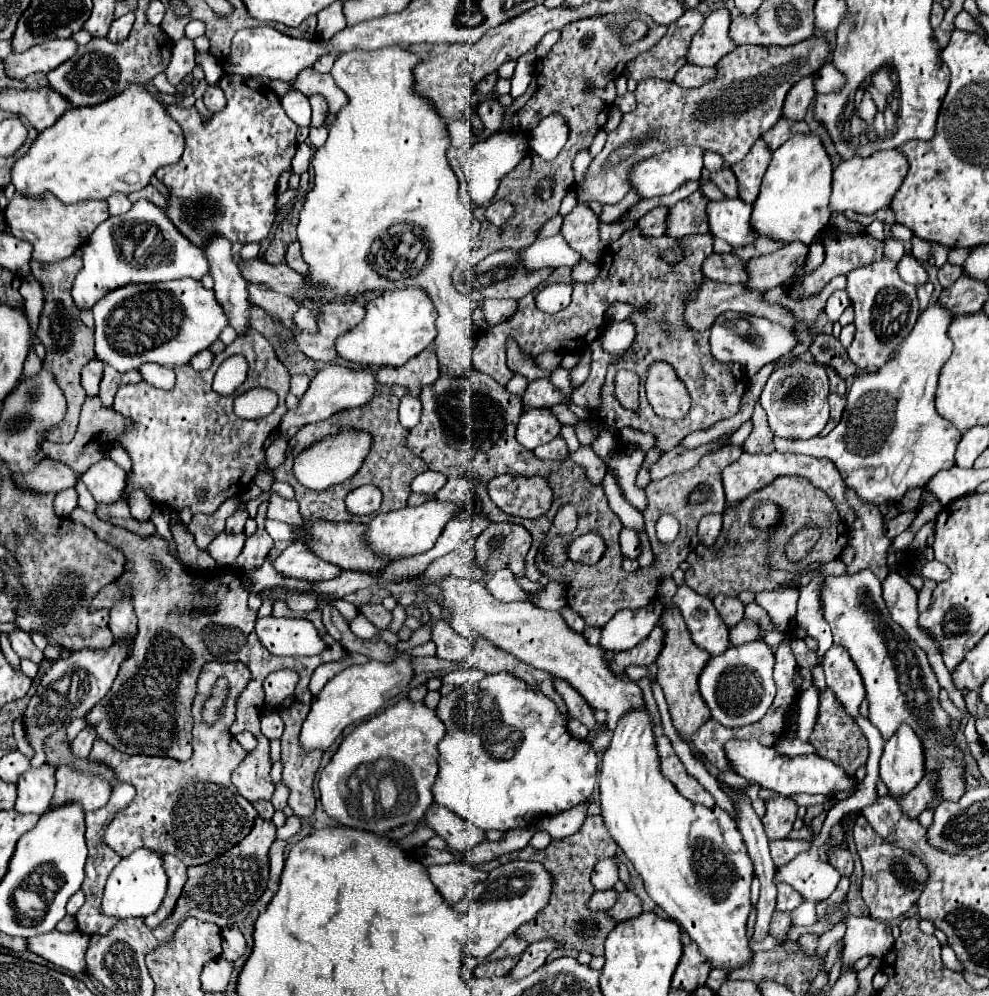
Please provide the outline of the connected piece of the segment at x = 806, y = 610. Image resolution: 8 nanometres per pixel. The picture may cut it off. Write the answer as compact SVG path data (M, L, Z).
M815 575L805 587L801 587L801 597L797 605L797 625L801 625L813 639L819 641L817 649L818 664L822 666L823 653L833 645L829 623L823 617L821 605L821 587L825 583L825 575Z

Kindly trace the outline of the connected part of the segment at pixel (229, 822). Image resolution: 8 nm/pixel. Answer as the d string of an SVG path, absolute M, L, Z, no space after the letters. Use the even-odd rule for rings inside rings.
M207 663L201 671L199 677L199 685L197 685L197 697L193 701L193 731L195 739L193 739L193 757L189 761L175 761L169 757L143 757L143 755L125 755L121 751L115 751L115 747L107 745L105 741L95 741L89 761L97 761L97 763L105 763L113 773L115 779L119 779L121 783L129 783L137 789L135 799L115 815L115 819L111 821L111 825L105 829L103 841L121 857L131 855L135 849L151 849L151 851L159 851L161 855L165 853L173 853L175 857L179 857L187 867L191 865L203 865L209 863L211 859L223 855L227 849L231 849L233 845L237 845L241 839L245 839L255 823L257 811L255 807L239 795L239 791L233 787L231 783L231 773L237 769L237 765L249 755L229 733L231 723L235 721L235 699L237 695L243 691L243 687L249 683L249 669L243 663ZM219 677L227 679L227 697L225 697L225 705L221 709L219 719L213 725L207 725L201 717L203 705L205 701L211 697L211 691L215 687L215 681Z

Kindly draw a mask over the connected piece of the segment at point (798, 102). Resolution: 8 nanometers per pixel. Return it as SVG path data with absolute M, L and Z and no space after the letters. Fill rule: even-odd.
M813 77L801 79L787 93L787 99L785 99L785 105L783 105L783 117L791 119L791 121L803 121L813 97L815 97Z

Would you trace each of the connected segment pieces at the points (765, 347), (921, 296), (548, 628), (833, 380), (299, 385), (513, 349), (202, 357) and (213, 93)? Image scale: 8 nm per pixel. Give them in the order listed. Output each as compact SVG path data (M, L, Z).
M727 311L717 317L717 321L711 325L711 351L715 359L719 361L735 361L739 363L747 375L755 375L763 365L787 355L797 345L797 331L795 327L783 327L777 325L765 317L755 315L743 315L735 311Z
M927 281L927 283L917 289L917 297L919 303L921 303L921 309L927 307L927 303L929 303L929 299L931 299L933 290L934 286L930 281Z
M447 575L439 581L441 587L441 605L445 607L445 615L449 619L451 629L461 637L483 637L495 647L515 655L523 663L547 671L555 677L565 679L571 683L593 709L607 711L607 727L615 731L619 719L633 711L643 709L643 693L639 685L631 679L617 677L609 671L605 651L597 645L589 645L583 635L575 633L559 613L545 611L533 607L525 601L503 603L491 597L479 583L473 585L471 579L461 579Z
M825 367L827 369L827 375L829 375L829 389L831 391L835 391L835 393L839 393L839 395L845 395L845 381L843 381L843 377L839 377L835 371L831 371L831 367Z
M305 373L293 375L293 377L291 377L291 393L297 395L297 397L301 397L301 395L307 391L309 383L311 383L311 377L307 377Z
M509 340L506 349L506 363L516 374L521 374L529 382L538 378L549 377L550 373L539 369L529 354L525 353L514 340Z
M205 349L205 351L197 353L197 355L191 359L191 367L193 367L195 371L209 369L209 367L211 367L211 363L213 363L213 353L211 353L209 349Z
M209 85L207 91L205 91L205 95L203 95L203 103L205 103L205 107L211 113L221 111L225 107L225 95L223 95L221 87L219 85Z

